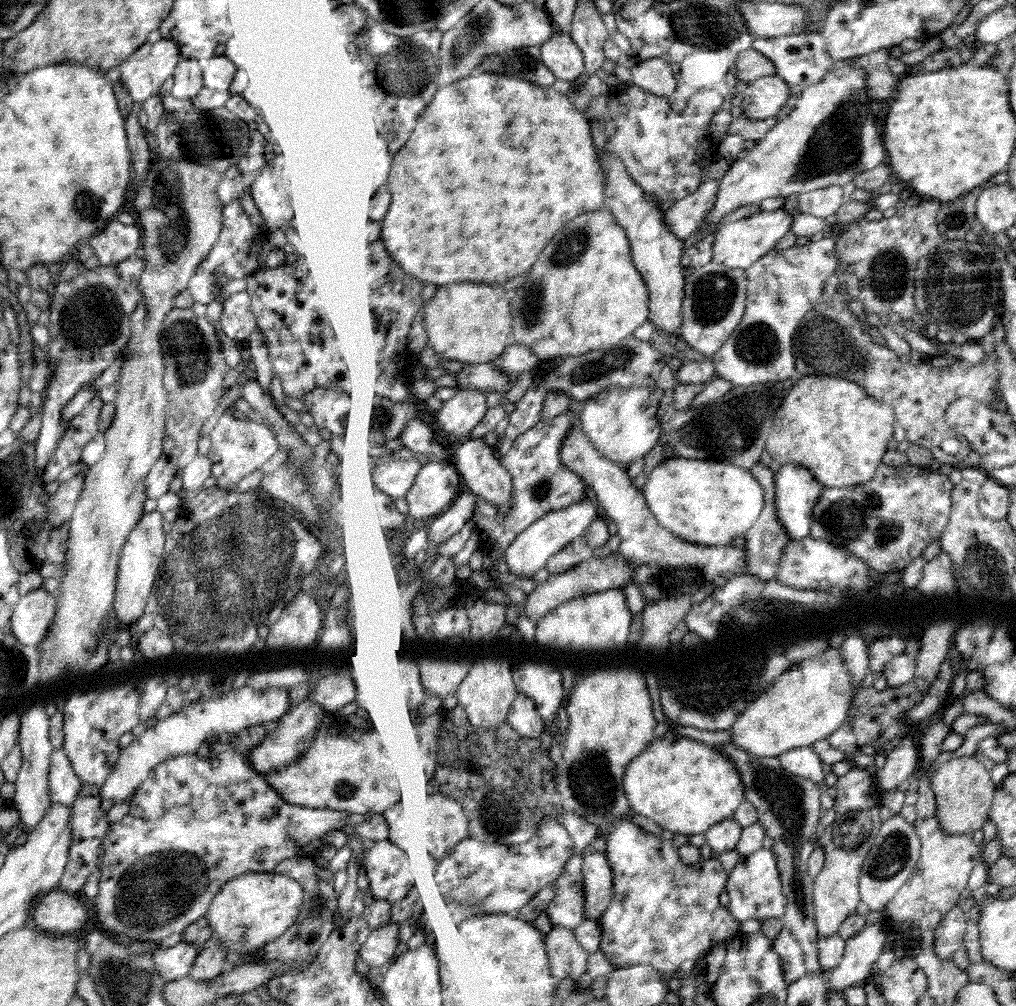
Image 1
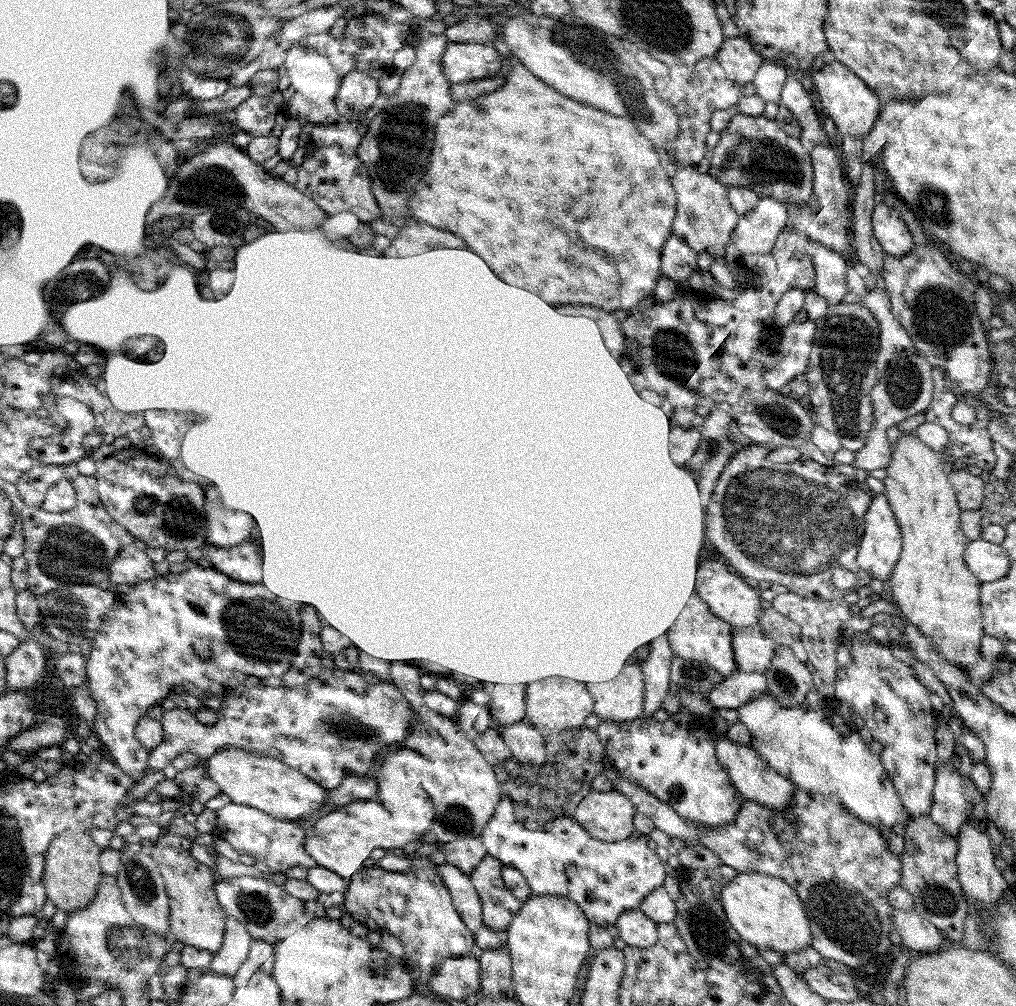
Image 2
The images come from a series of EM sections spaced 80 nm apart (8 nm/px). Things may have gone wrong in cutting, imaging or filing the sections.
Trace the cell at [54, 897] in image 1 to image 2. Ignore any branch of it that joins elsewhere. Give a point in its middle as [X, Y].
[916, 934]

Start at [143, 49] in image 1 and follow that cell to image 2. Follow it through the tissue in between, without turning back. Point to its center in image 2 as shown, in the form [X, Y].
[853, 109]

